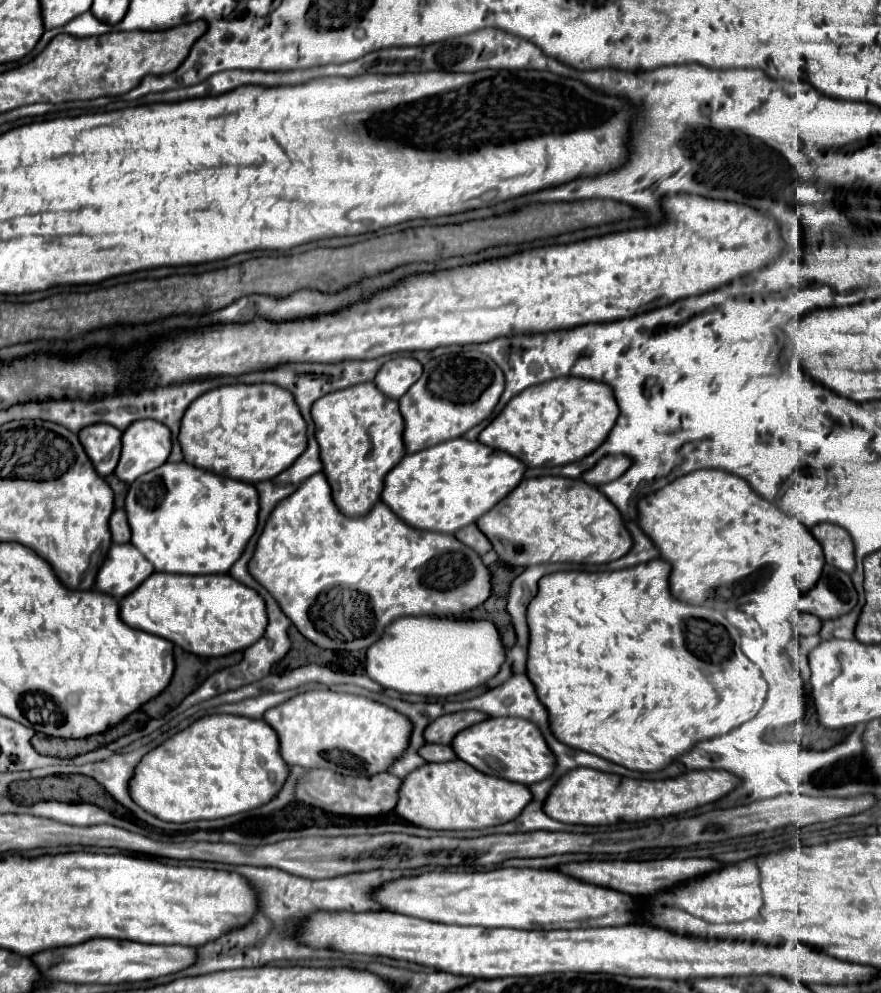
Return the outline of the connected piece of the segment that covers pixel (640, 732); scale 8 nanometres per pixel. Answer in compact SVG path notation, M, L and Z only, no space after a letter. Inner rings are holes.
M653 559L649 563L641 563L629 569L619 569L609 573L587 573L587 571L551 573L541 577L537 595L531 599L527 607L527 625L529 625L527 675L535 685L539 701L545 705L551 717L551 731L555 733L555 737L569 747L593 753L597 757L623 765L631 771L643 771L643 773L665 769L675 757L689 751L695 743L717 735L725 735L727 731L753 719L763 707L767 695L767 683L761 671L741 651L741 635L737 627L733 627L721 611L675 601L669 591L669 573L671 573L671 565L663 559Z

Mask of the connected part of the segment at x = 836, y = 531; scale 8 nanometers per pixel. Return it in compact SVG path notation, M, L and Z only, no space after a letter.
M819 523L811 527L813 537L821 543L825 561L845 573L853 573L855 557L853 557L853 541L845 529L833 523Z

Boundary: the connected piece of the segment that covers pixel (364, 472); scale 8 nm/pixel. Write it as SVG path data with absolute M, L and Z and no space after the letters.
M359 383L349 389L341 389L317 399L317 403L313 403L311 407L311 417L315 423L315 439L321 449L323 473L327 475L327 481L331 485L335 505L347 517L365 515L379 501L387 471L391 471L405 455L405 445L401 439L403 417L399 413L397 401L385 399L385 395L381 395L375 383Z

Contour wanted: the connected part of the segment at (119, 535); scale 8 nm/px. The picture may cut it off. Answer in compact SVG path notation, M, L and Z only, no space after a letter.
M123 509L113 511L113 515L109 519L109 529L111 529L113 543L129 543L131 531L129 531L129 523L127 523L127 517L125 517Z

